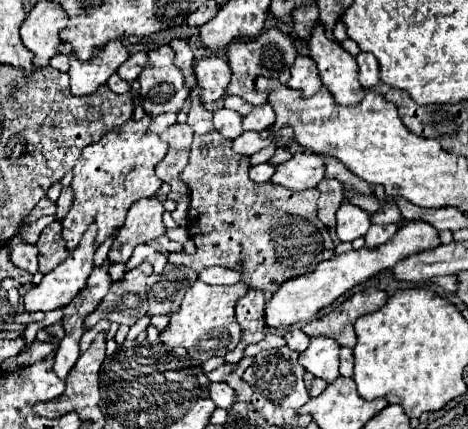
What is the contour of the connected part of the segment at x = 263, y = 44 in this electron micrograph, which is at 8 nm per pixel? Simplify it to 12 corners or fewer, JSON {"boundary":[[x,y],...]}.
{"boundary":[[279,28],[227,46],[227,94],[263,106],[257,76],[289,80],[297,58]]}

